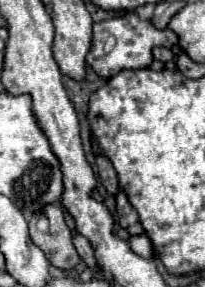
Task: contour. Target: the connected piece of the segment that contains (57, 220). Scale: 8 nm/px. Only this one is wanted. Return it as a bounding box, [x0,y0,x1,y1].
[30,205,80,269]

